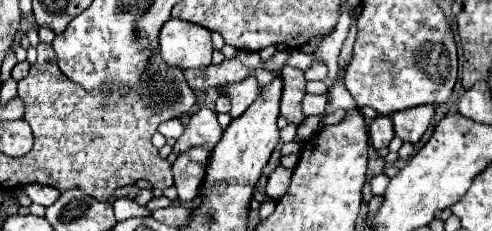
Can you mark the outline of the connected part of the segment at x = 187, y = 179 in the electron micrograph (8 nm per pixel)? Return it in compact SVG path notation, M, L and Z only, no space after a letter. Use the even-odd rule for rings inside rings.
M197 147L181 153L173 163L175 187L179 191L181 201L191 201L199 195L199 185L205 177L205 165L209 159L209 149Z

